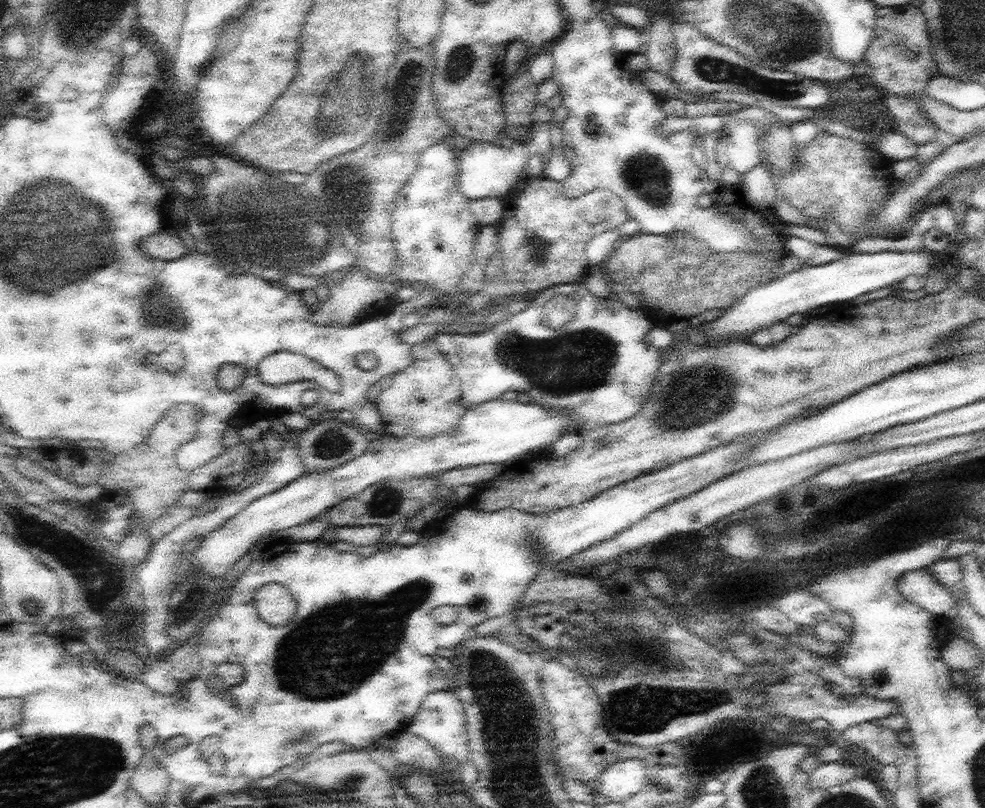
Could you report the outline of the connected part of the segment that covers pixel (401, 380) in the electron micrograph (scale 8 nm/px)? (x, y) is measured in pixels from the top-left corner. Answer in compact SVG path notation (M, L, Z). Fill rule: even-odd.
M431 337L413 346L413 360L393 376L391 385L378 395L375 403L385 432L396 438L410 434L430 438L453 432L469 409L464 404L455 368Z

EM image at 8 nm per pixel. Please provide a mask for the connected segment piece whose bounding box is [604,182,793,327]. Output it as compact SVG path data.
M740 182L740 184L732 184L732 185L725 185L723 184L717 195L714 195L716 197L716 201L715 204L713 205L714 208L719 208L720 210L724 211L730 218L735 218L735 220L743 220L743 222L745 222L747 224L747 227L749 228L749 231L751 232L751 234L753 234L753 236L755 236L755 238L757 238L757 240L759 240L759 242L761 242L761 245L759 246L759 251L747 251L747 250L739 250L739 251L734 251L734 252L729 252L729 253L714 253L713 250L709 247L709 244L705 241L705 240L698 240L696 237L693 236L692 233L687 233L686 231L676 231L674 233L670 233L667 235L660 235L660 234L638 234L638 235L634 235L633 237L630 237L628 240L626 241L621 241L617 247L617 249L613 252L613 254L611 255L610 258L608 258L606 260L607 265L605 266L605 273L607 274L608 278L610 278L610 280L614 280L616 282L621 282L624 285L627 285L629 287L629 291L628 291L628 297L629 298L634 298L637 302L636 307L639 309L642 309L647 315L648 318L651 318L651 321L653 322L653 324L659 324L660 326L669 326L670 321L676 321L679 319L686 319L686 320L696 320L697 321L697 317L701 312L706 312L706 310L722 310L722 309L730 309L730 306L733 306L734 304L736 304L736 302L740 302L740 298L744 298L744 294L746 294L748 291L751 291L753 288L756 288L757 286L762 286L765 284L768 284L770 281L772 281L774 278L774 274L776 274L776 270L778 270L778 268L780 268L780 266L782 266L782 260L783 258L789 254L789 250L786 248L786 242L787 239L792 235L792 232L789 232L789 228L787 227L787 225L793 225L793 224L787 224L784 221L782 221L782 219L780 219L780 217L778 217L776 215L776 209L774 208L774 206L772 206L771 204L760 204L757 203L750 195L748 195L748 192L745 192L744 189L742 189L743 186L743 182Z

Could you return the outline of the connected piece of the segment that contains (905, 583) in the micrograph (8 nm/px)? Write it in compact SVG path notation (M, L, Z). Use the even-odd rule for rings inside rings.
M928 568L912 570L898 580L900 592L911 603L919 604L932 614L940 616L944 621L957 617L956 598L950 588L946 589Z

